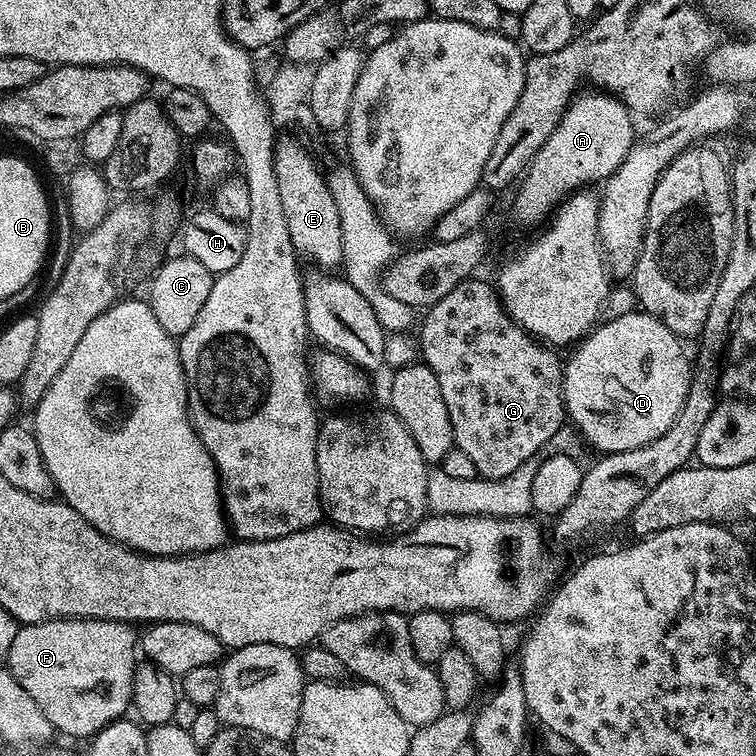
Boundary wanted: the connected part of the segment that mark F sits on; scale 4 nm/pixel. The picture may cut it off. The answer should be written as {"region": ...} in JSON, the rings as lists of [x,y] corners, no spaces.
{"region":[[[43,620],[17,627],[8,651],[6,667],[18,678],[22,690],[38,702],[38,710],[46,714],[57,733],[91,738],[107,724],[121,719],[132,704],[132,679],[138,663],[138,632],[123,620]]]}

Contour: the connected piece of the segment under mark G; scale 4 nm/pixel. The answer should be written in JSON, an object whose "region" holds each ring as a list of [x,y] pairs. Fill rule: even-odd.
{"region":[[[473,278],[462,281],[458,286],[454,286],[454,290],[450,290],[450,294],[446,294],[446,298],[442,298],[423,313],[424,325],[420,328],[420,340],[418,336],[418,352],[423,363],[428,364],[430,370],[434,370],[434,378],[438,378],[438,386],[442,390],[442,402],[446,402],[446,414],[450,414],[453,445],[462,449],[474,462],[477,477],[502,479],[513,473],[518,466],[521,466],[522,462],[526,461],[526,458],[534,455],[544,443],[553,437],[554,432],[560,428],[560,425],[565,423],[564,370],[562,360],[559,360],[552,353],[555,351],[549,345],[537,340],[535,336],[531,336],[525,328],[519,328],[505,312],[504,305],[500,303],[500,297],[495,287],[489,281],[487,284],[486,281],[480,279]]]}

